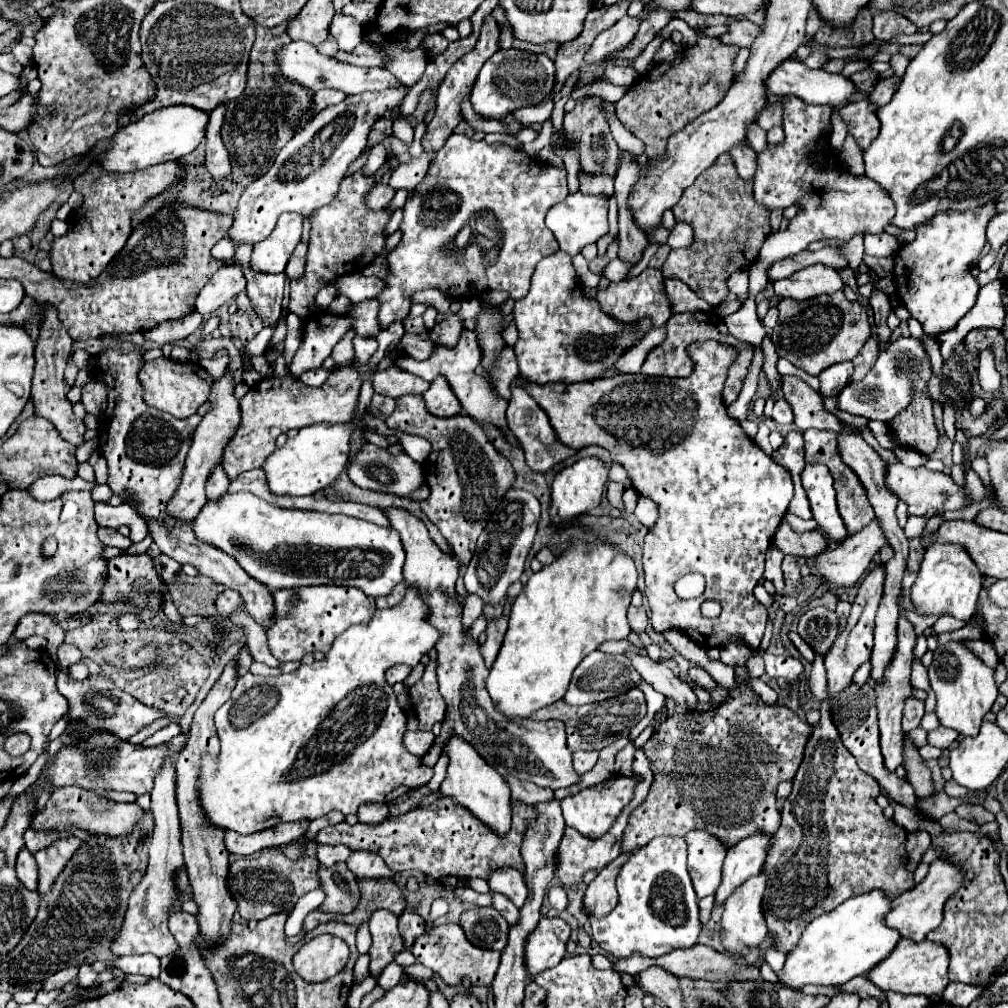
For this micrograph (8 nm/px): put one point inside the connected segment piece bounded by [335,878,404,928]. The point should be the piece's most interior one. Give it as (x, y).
(376, 894)

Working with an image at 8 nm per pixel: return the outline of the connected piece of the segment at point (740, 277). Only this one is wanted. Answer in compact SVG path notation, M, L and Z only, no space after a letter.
M740 268L738 272L734 272L730 278L728 278L728 288L732 292L732 296L738 296L742 298L742 302L748 298L748 270Z

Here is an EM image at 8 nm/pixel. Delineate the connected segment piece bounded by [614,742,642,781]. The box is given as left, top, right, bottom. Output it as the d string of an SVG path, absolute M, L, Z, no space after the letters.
M632 742L620 750L615 757L614 771L621 776L634 776L636 780L640 781L642 778L640 776L635 776L632 771L635 751L636 749Z

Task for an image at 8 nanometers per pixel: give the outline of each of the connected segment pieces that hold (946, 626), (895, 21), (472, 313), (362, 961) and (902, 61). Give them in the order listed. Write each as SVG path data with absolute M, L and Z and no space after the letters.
M944 614L932 628L934 628L936 634L940 634L940 632L952 632L952 630L958 630L958 628L962 628L962 626L964 626L964 622L952 618L950 614Z
M874 12L872 32L878 40L892 40L898 34L914 34L916 26L896 12Z
M477 298L463 299L461 302L461 309L459 310L459 316L463 319L476 319L481 313L480 304Z
M368 953L361 954L358 957L353 970L355 983L361 982L362 980L370 976L369 964L370 964L370 956Z
M894 54L892 60L890 60L890 66L894 70L894 76L900 76L902 78L904 72L906 72L906 66L908 66L908 58L904 58L900 54Z

